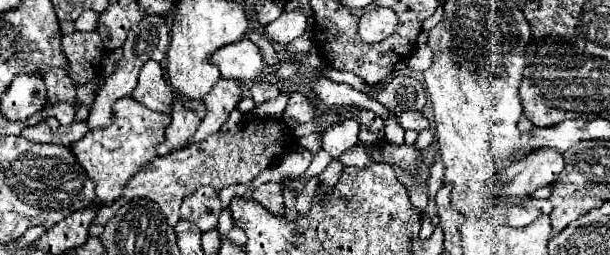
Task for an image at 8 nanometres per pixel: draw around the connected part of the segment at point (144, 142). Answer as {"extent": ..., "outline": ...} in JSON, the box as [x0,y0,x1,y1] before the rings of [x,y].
{"extent":[71,98,171,204],"outline":[[[121,98],[113,104],[113,122],[109,126],[89,130],[83,140],[71,144],[71,152],[75,154],[77,162],[95,182],[97,200],[101,204],[115,202],[127,180],[133,178],[151,158],[157,156],[155,150],[165,138],[167,122],[171,122],[171,116],[167,112],[155,112],[135,102],[133,98]]]}

